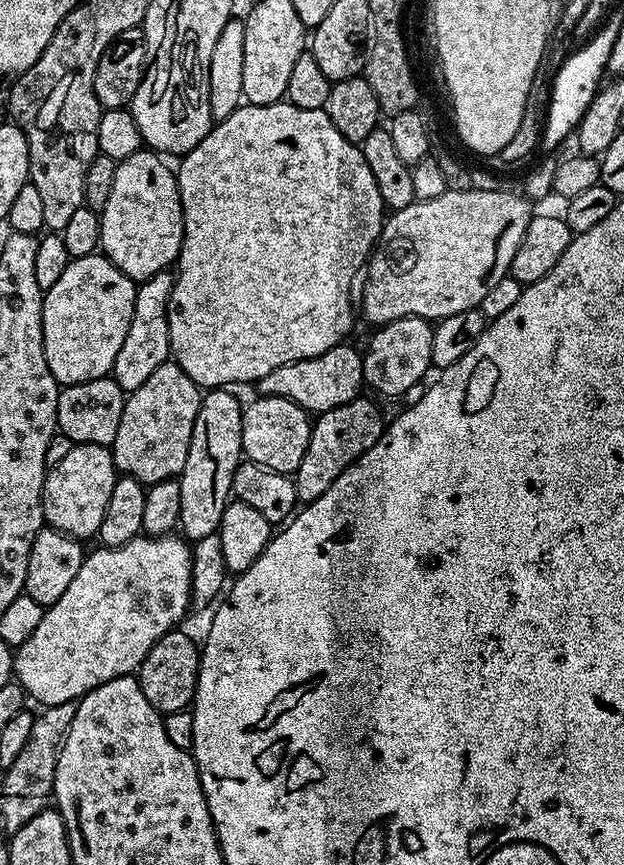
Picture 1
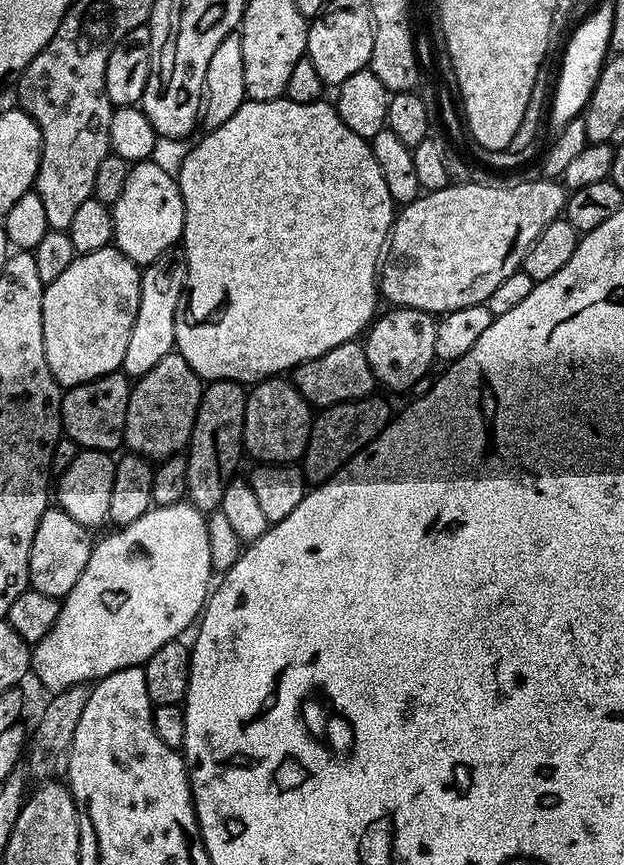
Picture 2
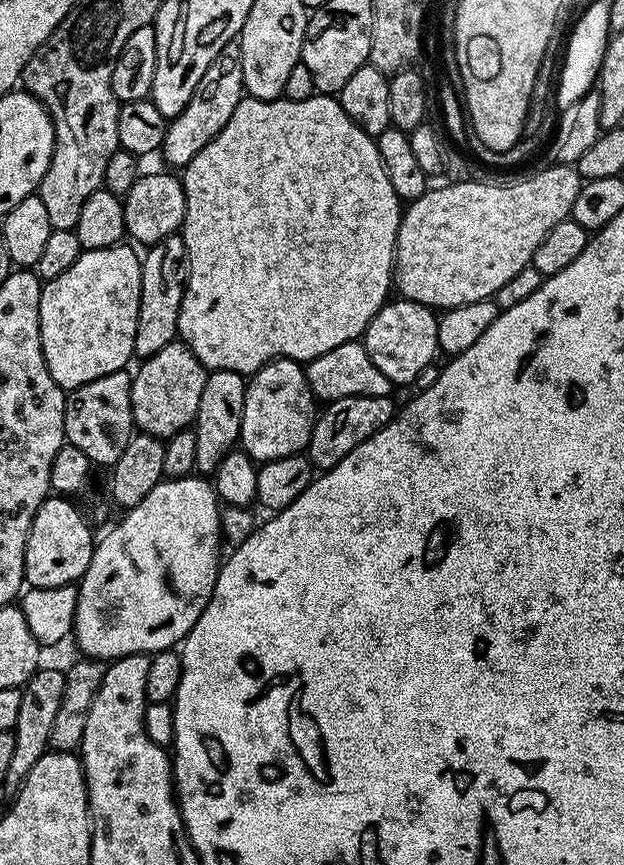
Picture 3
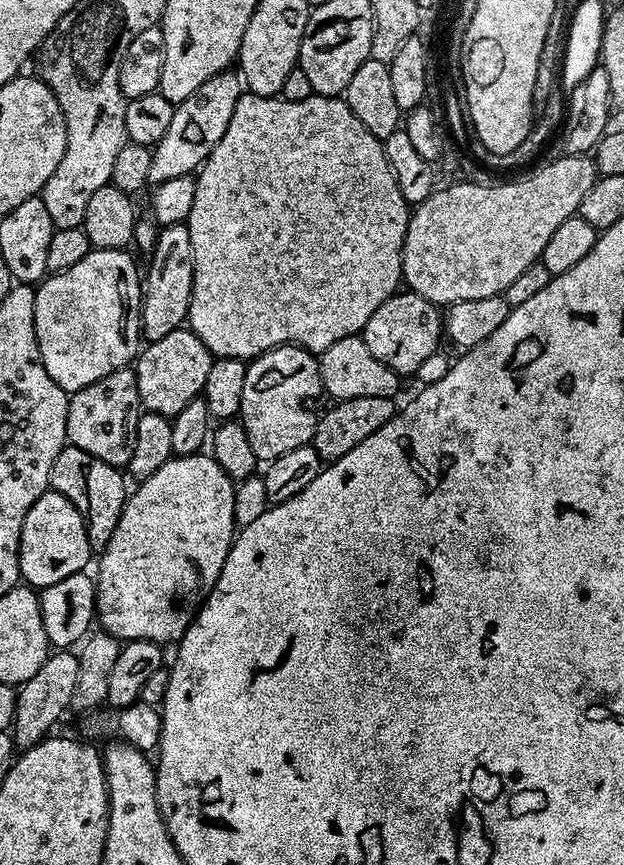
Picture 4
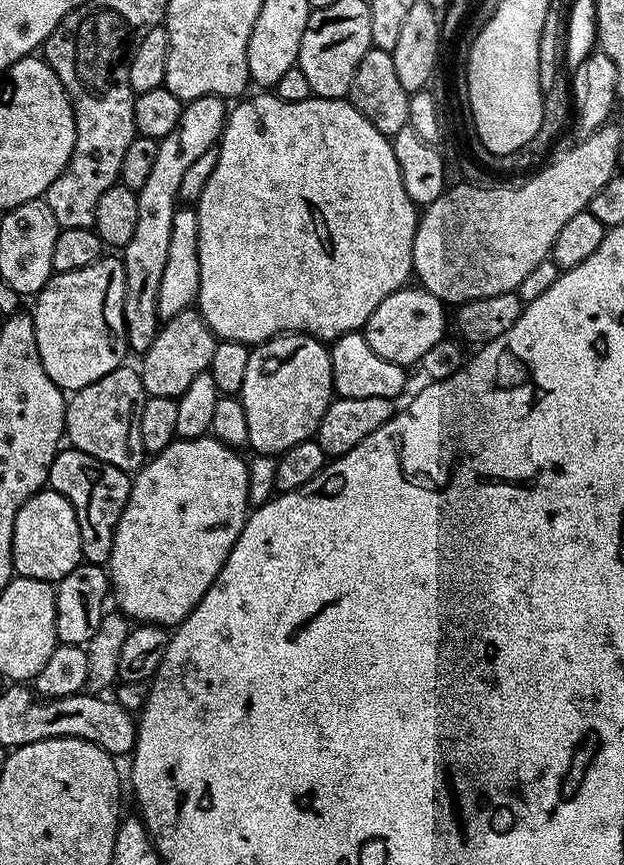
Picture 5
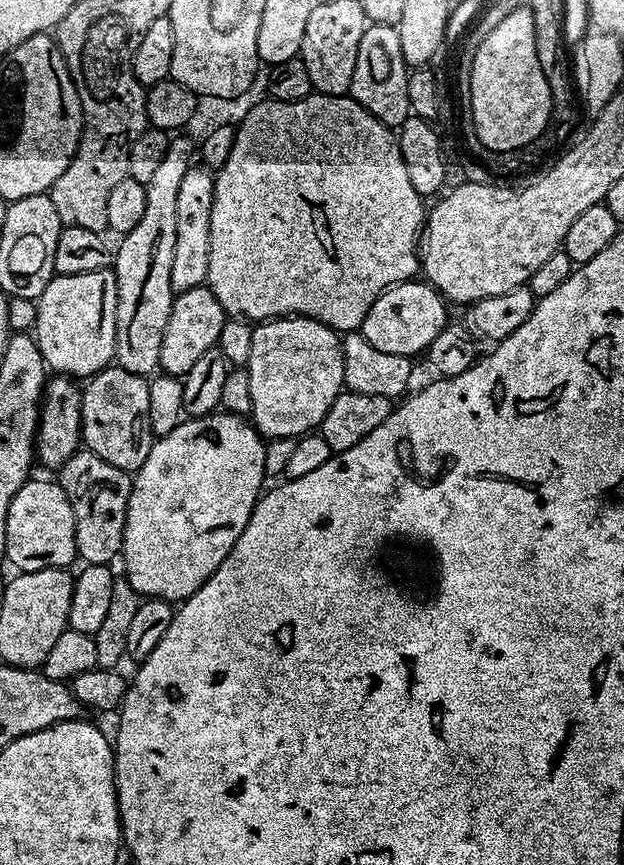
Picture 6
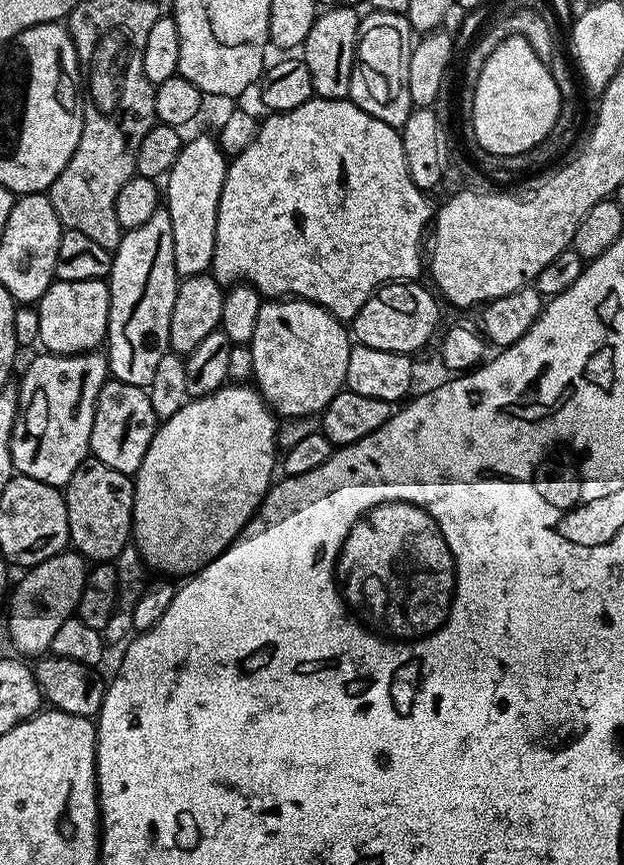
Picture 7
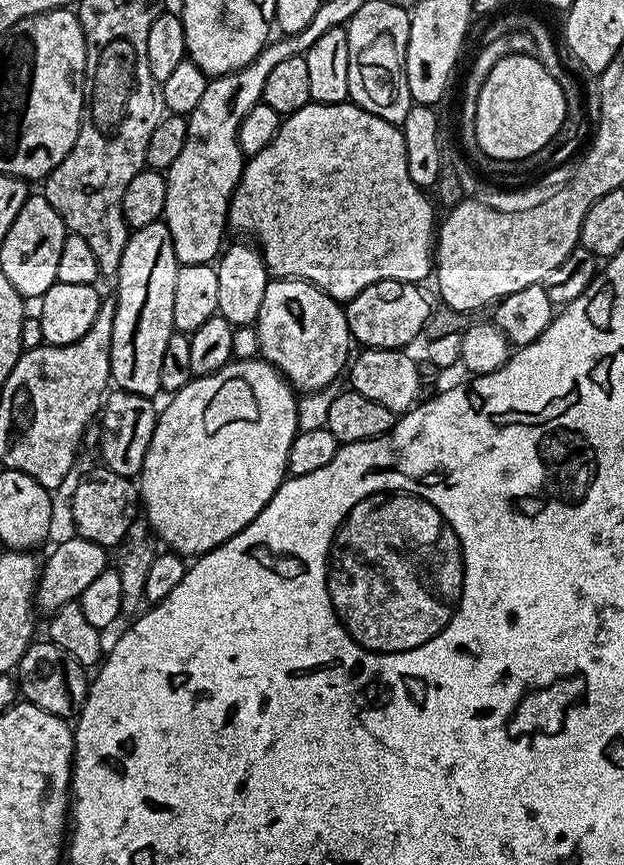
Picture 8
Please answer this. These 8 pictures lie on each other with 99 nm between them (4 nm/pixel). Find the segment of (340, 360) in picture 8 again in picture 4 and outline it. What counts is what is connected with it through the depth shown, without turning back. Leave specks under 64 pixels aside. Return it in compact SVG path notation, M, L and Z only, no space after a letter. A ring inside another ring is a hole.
M281 344L263 352L248 364L246 382L242 382L242 402L238 417L250 438L257 461L282 458L298 446L311 444L316 433L316 399L322 396L320 361L313 353L296 344Z

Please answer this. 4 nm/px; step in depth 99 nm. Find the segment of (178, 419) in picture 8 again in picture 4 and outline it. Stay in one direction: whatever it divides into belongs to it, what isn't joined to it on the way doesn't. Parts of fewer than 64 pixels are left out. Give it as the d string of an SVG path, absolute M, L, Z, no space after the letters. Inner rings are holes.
M197 454L195 456L172 456L160 469L145 480L135 485L134 491L124 502L124 509L118 518L118 526L110 538L110 542L99 553L100 573L95 573L96 582L96 620L99 627L109 632L114 639L121 642L129 640L153 640L155 644L168 646L168 643L178 642L184 637L184 631L192 625L196 613L205 598L212 593L212 587L218 582L218 574L222 574L222 566L226 562L226 554L232 549L232 541L238 531L234 518L234 500L237 485L218 466L218 462L211 454Z

